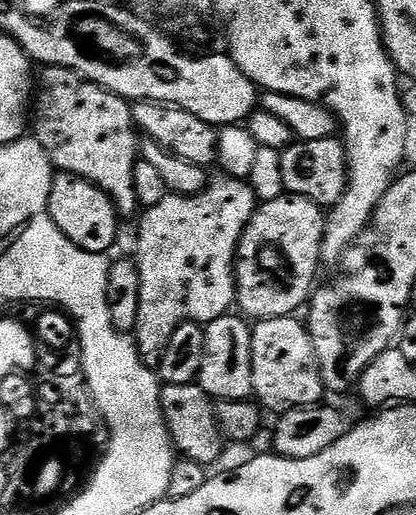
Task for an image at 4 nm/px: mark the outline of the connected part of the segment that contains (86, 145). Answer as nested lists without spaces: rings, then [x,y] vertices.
[[[45,67],[41,72],[44,73],[41,76],[39,73],[38,91],[34,96],[34,139],[46,150],[53,169],[86,178],[115,202],[121,217],[135,217],[138,212],[134,194],[138,129],[132,122],[132,104],[68,68]]]

